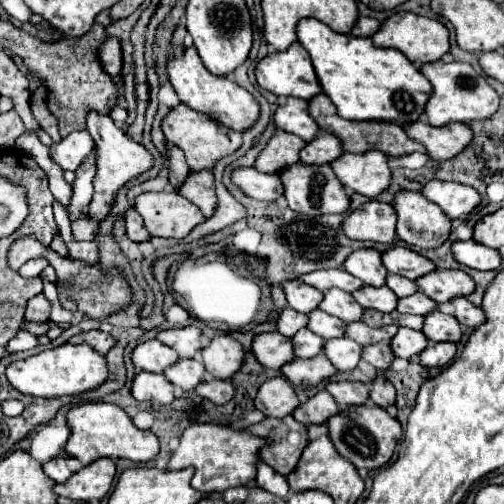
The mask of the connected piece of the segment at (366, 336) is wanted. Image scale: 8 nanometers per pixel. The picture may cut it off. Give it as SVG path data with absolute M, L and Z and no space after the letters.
M352 321L352 323L346 323L344 337L354 339L358 345L368 345L374 341L390 341L390 337L394 337L396 331L398 331L398 327L394 327L394 325L372 329L362 321Z

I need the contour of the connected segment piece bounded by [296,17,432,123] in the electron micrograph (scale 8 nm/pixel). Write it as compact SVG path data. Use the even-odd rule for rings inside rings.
M310 17L298 21L296 35L298 35L298 43L310 53L322 91L336 105L340 117L350 121L392 121L392 123L410 123L422 119L424 115L422 109L432 91L432 85L422 77L418 67L404 57L404 53L400 53L398 49L378 49L372 45L372 39L340 35L322 21Z

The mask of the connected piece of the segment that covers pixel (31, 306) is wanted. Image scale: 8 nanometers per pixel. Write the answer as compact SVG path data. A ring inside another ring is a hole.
M38 293L38 295L34 295L34 297L28 301L26 321L44 323L44 321L48 321L48 317L50 317L50 309L52 309L52 303L44 297L44 293Z

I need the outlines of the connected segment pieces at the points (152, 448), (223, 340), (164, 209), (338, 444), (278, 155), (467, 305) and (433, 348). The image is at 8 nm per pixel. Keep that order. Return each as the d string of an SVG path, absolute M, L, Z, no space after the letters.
M84 403L66 413L70 437L66 443L68 455L100 455L100 457L124 457L130 461L150 461L158 455L158 437L152 431L138 429L126 411L112 403Z
M216 335L210 345L200 349L200 359L214 379L230 379L234 375L234 369L242 365L242 345L228 337L228 335Z
M176 191L142 193L136 197L134 209L144 219L144 227L150 235L158 237L182 239L190 233L190 229L194 229L194 225L206 219L194 203Z
M364 403L352 407L348 413L332 415L326 421L330 441L334 443L336 451L348 459L356 469L378 469L386 465L402 437L402 425L398 419L390 417L384 407L378 407L374 403Z
M276 129L276 133L268 139L266 147L258 153L254 167L262 173L278 173L286 165L292 165L298 161L298 151L302 149L304 139L286 133L282 129Z
M454 297L450 303L454 307L454 317L464 327L478 327L480 321L484 319L482 309L480 307L474 307L466 297Z
M442 341L442 343L430 343L422 353L420 353L420 361L424 367L442 367L448 365L456 355L456 345L450 341Z

